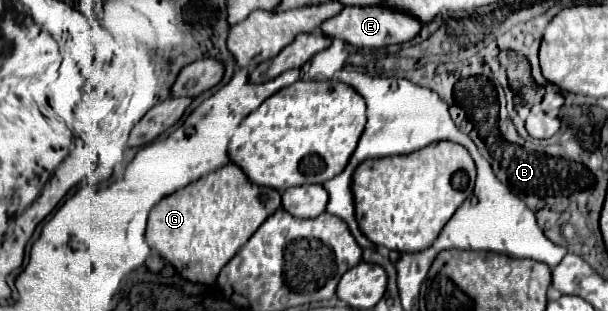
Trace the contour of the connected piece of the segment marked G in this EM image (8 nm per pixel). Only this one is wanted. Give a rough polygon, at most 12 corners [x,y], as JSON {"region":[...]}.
{"region":[[236,164],[162,198],[146,242],[212,284],[280,208]]}

